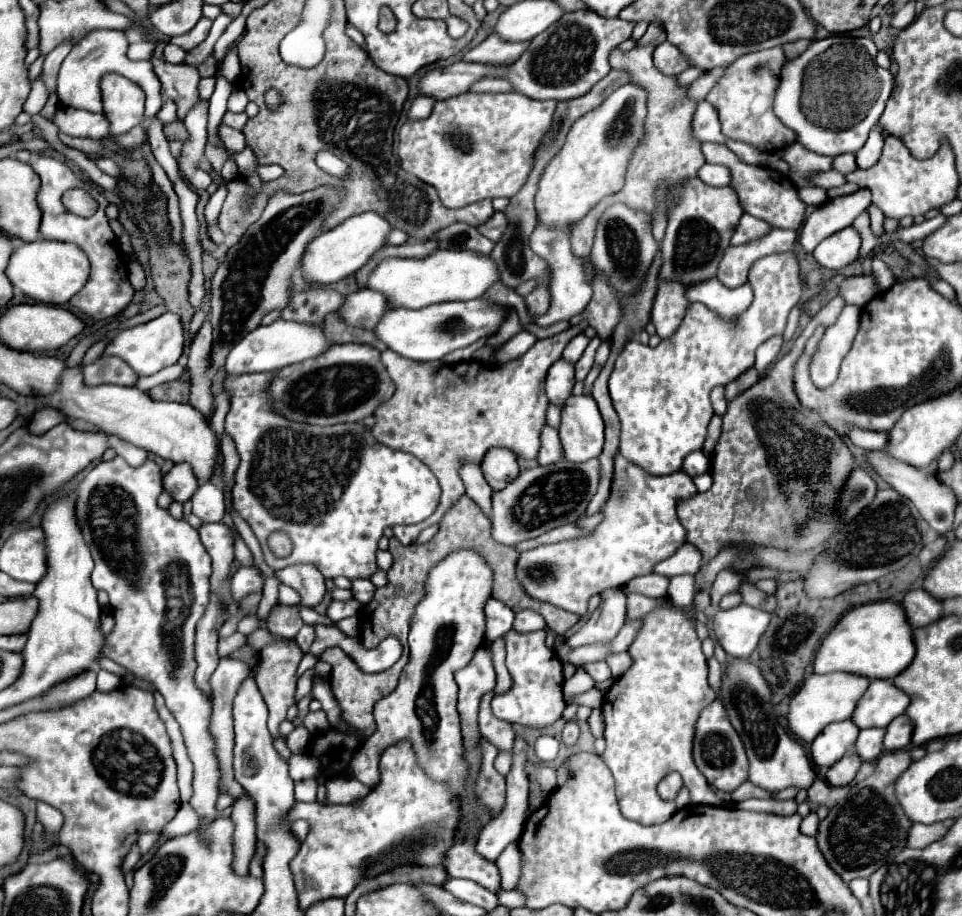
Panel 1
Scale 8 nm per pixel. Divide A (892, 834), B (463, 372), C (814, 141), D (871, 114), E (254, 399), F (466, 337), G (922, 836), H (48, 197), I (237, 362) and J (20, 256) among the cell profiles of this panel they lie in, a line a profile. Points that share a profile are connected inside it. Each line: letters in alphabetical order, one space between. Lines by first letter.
A
B
C D
E
F
G
H
I
J

